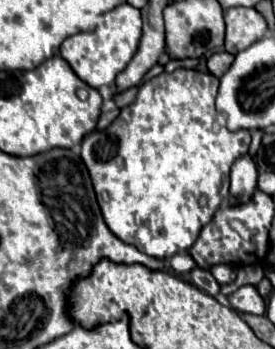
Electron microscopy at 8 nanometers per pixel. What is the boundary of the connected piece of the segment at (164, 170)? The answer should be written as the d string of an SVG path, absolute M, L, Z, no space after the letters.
M175 69L173 73L165 73L165 81L163 81L163 73L145 81L139 91L137 91L137 97L131 105L123 107L119 117L103 131L91 131L83 143L81 143L81 159L91 175L91 181L93 181L93 189L97 193L97 201L101 205L101 211L103 211L103 217L105 217L105 223L107 227L125 243L129 245L135 245L141 253L145 255L151 255L151 257L157 257L157 259L165 259L169 261L173 255L177 253L185 253L197 239L199 231L203 225L207 225L213 217L213 213L217 211L217 207L221 205L223 201L223 191L225 191L225 199L227 199L227 193L229 193L229 171L231 171L231 165L247 153L249 149L249 143L251 143L251 133L249 131L229 131L229 129L219 129L217 133L211 129L213 123L215 123L215 95L217 95L217 89L219 89L219 79L213 75L213 73L201 73L197 69Z

